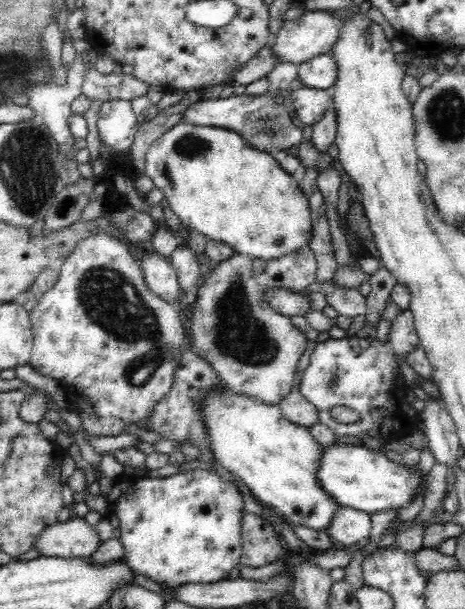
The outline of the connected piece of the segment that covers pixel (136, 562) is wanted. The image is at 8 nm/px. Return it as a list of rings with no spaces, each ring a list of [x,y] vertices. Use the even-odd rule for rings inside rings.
[[[194,469],[193,471],[186,471],[174,476],[152,478],[149,476],[136,476],[132,475],[128,478],[120,478],[114,488],[111,488],[107,494],[104,494],[104,500],[106,500],[108,506],[108,514],[115,515],[120,521],[121,537],[120,543],[124,549],[123,563],[130,569],[142,576],[147,576],[154,580],[154,582],[165,582],[168,586],[180,586],[180,584],[186,584],[186,582],[194,583],[213,583],[222,579],[228,579],[228,574],[234,570],[234,568],[240,566],[240,560],[242,555],[241,545],[241,524],[243,516],[246,511],[243,508],[243,495],[240,489],[240,484],[226,483],[222,481],[220,476],[216,475],[212,471],[204,471],[203,469]]]

